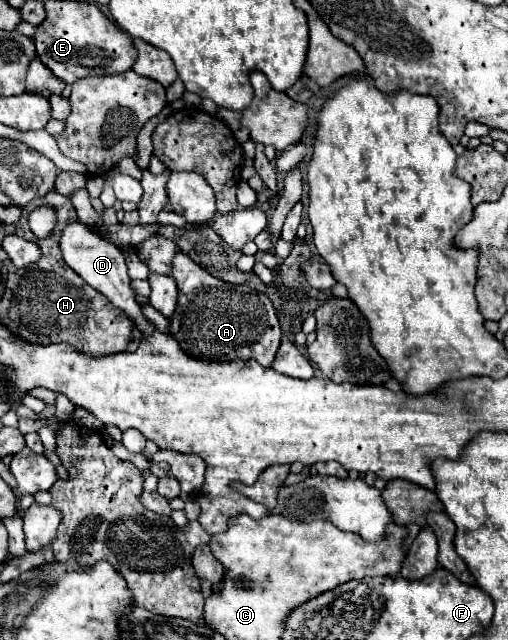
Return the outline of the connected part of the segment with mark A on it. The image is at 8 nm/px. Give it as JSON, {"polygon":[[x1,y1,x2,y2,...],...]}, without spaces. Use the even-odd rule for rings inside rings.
{"polygon":[[181,251,173,259,171,277,179,289,177,309,171,317,171,335,187,355,201,361,229,361,229,355,231,359,253,357,259,365,271,367,281,343,281,327,265,293,247,285,229,285,203,271]]}

